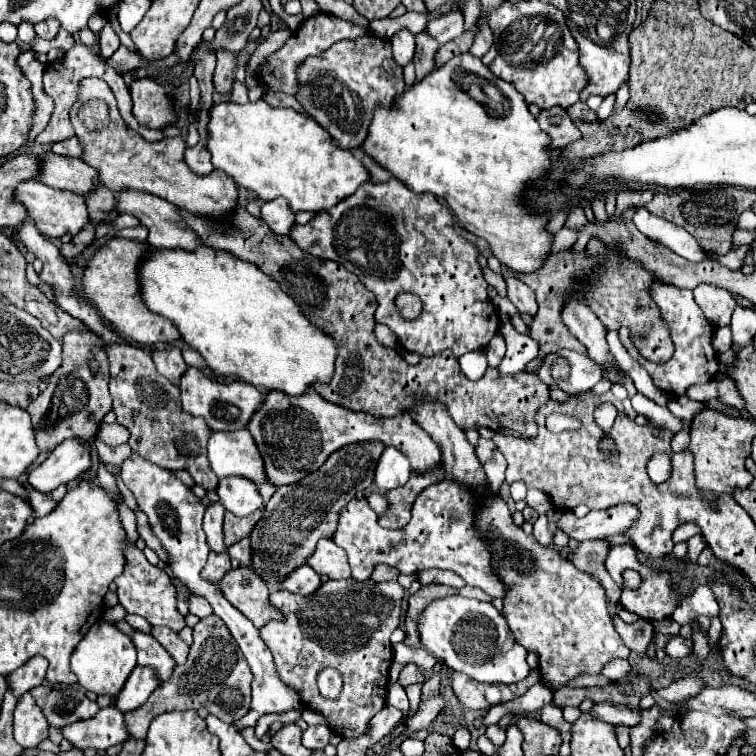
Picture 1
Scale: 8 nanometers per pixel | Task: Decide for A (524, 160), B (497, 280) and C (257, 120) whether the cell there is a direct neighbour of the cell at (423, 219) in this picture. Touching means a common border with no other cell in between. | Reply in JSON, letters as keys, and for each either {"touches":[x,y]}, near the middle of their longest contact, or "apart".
{"A":{"touches":[416,192]},"B":{"touches":[484,276]},"C":{"touches":[342,198]}}

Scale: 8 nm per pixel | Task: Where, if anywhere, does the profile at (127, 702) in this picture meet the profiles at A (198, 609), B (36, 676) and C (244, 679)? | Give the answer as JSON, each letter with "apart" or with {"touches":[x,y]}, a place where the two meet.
{"A":"apart","B":"apart","C":{"touches":[144,702]}}

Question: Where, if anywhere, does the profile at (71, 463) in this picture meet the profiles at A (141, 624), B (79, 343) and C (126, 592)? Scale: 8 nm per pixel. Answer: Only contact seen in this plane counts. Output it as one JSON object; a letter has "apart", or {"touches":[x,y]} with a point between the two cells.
{"A":"apart","B":{"touches":[71,437]},"C":"apart"}

